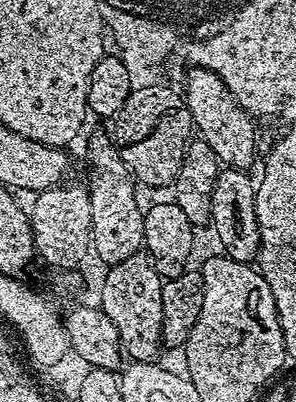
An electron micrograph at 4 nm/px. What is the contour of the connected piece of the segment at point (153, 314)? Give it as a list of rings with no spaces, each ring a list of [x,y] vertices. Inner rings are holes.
[[[148,245],[138,249],[138,253],[122,255],[113,258],[111,262],[112,264],[102,271],[100,280],[98,303],[103,314],[108,315],[110,321],[114,321],[114,325],[118,325],[118,329],[122,329],[122,333],[126,333],[135,360],[140,362],[141,359],[141,364],[144,365],[163,364],[165,362],[164,354],[170,351],[170,344],[166,337],[166,289],[170,276],[162,269],[162,265],[158,265],[151,246]]]

